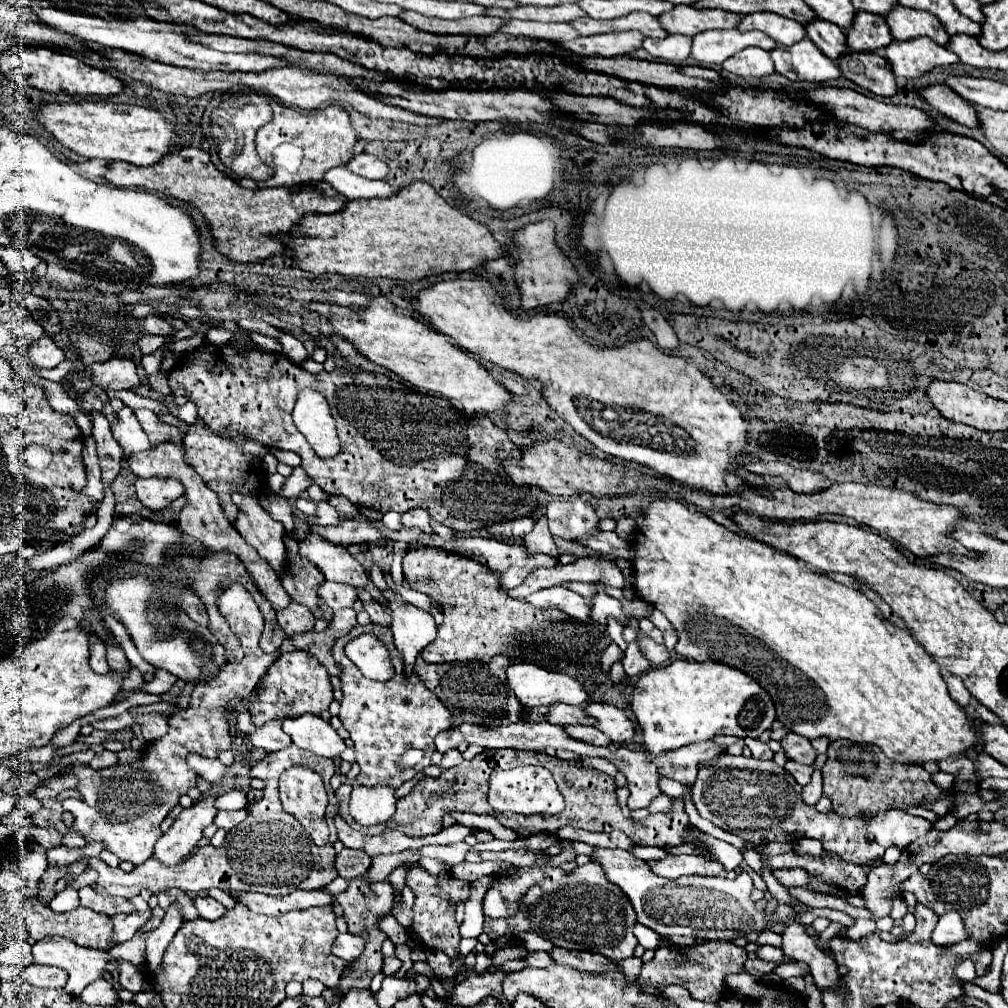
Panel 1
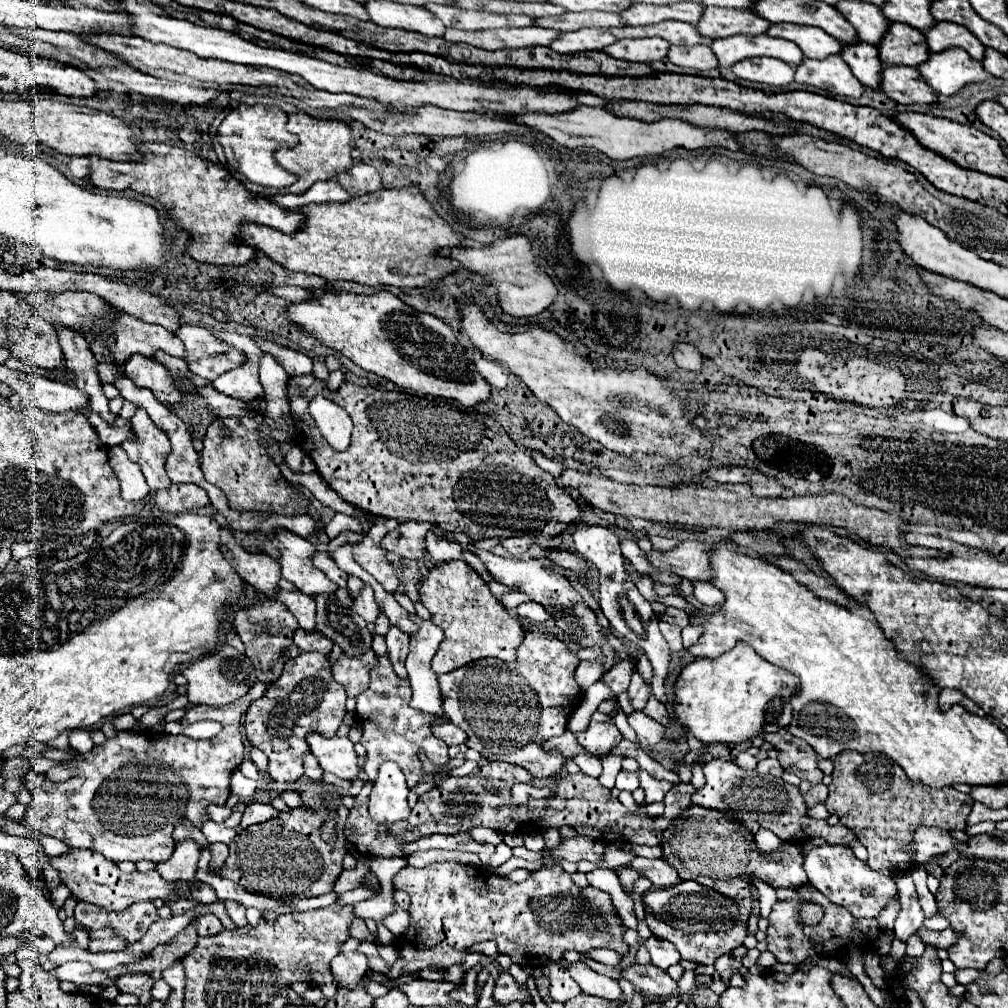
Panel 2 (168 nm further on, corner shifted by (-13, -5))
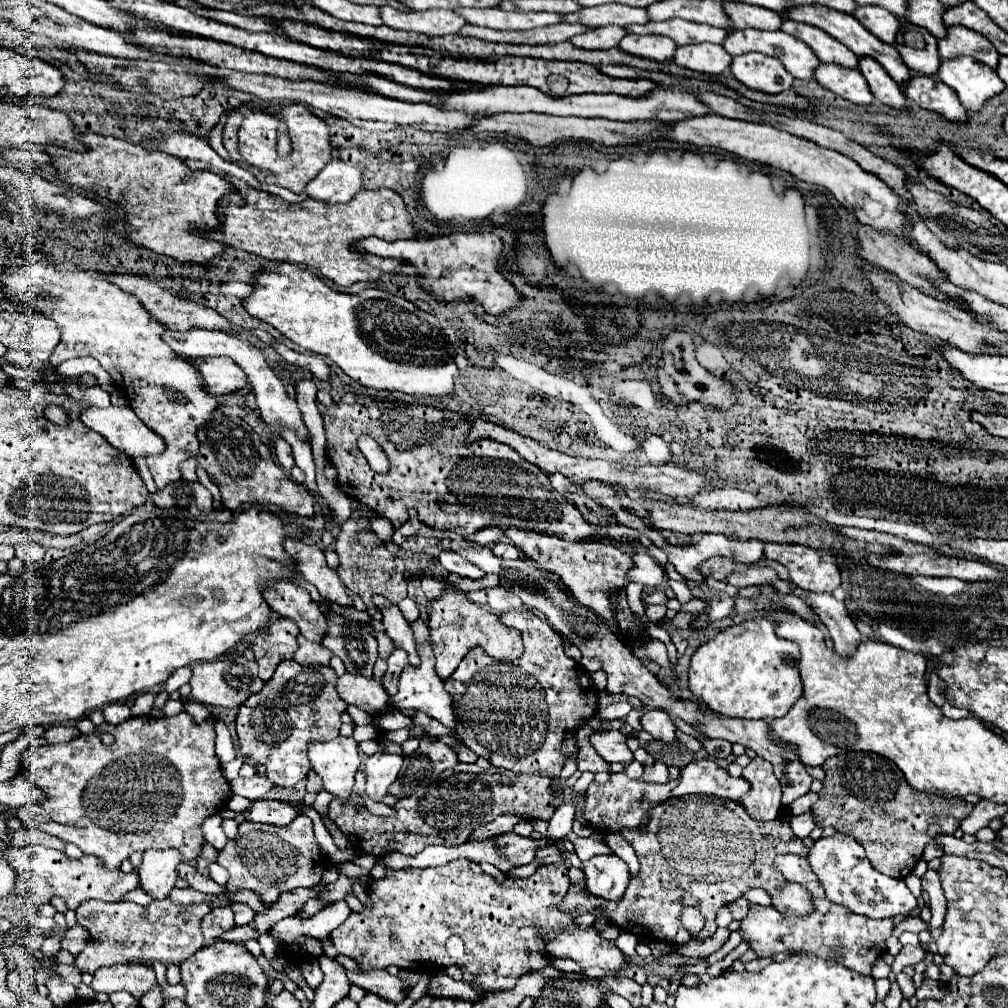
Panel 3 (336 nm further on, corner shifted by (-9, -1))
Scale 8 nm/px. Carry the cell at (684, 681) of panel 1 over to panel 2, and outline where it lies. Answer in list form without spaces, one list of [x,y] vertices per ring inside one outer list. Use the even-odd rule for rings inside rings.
[[[736,644],[718,658],[698,658],[682,668],[676,684],[676,720],[682,732],[692,732],[700,742],[744,742],[764,732],[786,728],[792,720],[790,698],[798,692],[800,680],[766,662],[748,644]]]

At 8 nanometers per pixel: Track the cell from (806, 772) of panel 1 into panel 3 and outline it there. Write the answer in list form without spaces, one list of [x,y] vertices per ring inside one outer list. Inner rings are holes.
[[[808,792],[806,796],[800,796],[794,804],[790,804],[790,812],[792,814],[804,814],[812,808],[812,804],[818,800],[818,794],[816,792]]]

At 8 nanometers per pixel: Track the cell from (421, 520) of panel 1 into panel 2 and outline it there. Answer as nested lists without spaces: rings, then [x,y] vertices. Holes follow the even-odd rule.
[[[430,536],[430,540],[426,540],[428,546],[428,554],[436,560],[436,562],[446,562],[446,560],[464,560],[464,548],[458,542],[448,542],[436,536]]]

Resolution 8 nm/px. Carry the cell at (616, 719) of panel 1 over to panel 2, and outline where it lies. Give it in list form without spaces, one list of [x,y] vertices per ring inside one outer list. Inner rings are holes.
[[[632,712],[628,716],[628,722],[634,728],[634,732],[638,734],[638,744],[640,746],[658,744],[666,734],[666,728],[662,724],[658,724],[656,720],[648,718],[644,712]]]

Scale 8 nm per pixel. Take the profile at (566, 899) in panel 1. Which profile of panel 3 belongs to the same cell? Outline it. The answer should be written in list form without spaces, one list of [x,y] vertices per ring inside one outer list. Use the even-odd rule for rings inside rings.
[[[464,858],[452,860],[440,868],[388,870],[386,878],[374,880],[372,890],[368,890],[372,908],[364,908],[362,914],[352,912],[336,930],[332,930],[330,940],[338,954],[354,958],[362,970],[386,968],[390,964],[396,964],[402,970],[412,970],[412,962],[418,962],[418,968],[428,964],[436,968],[450,966],[450,956],[444,948],[444,942],[450,934],[458,934],[466,944],[466,954],[462,960],[452,960],[452,964],[458,964],[464,970],[464,980],[478,982],[480,988],[488,992],[512,990],[516,980],[530,972],[530,952],[554,958],[570,958],[582,968],[598,966],[602,970],[620,972],[624,968],[624,956],[614,946],[614,942],[604,940],[592,926],[578,926],[574,916],[558,912],[558,900],[566,896],[566,888],[570,888],[570,880],[568,868],[562,862],[538,866],[530,878],[506,878],[504,882],[496,882],[496,878],[482,872],[476,862]]]

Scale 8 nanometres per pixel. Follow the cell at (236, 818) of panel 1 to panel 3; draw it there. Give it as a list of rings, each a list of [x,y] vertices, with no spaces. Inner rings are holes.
[[[256,800],[246,810],[246,820],[286,826],[296,818],[296,810],[280,800]]]

